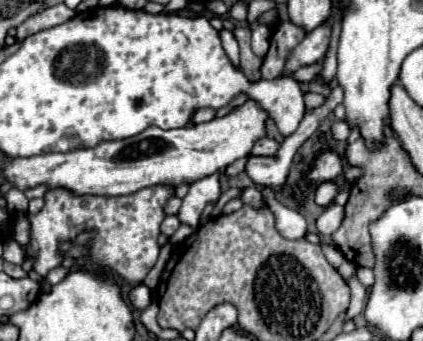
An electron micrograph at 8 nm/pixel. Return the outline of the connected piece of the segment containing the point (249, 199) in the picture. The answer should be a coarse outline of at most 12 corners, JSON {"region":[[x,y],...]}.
{"region":[[245,189],[241,201],[245,205],[265,209],[265,201],[257,189]]}

